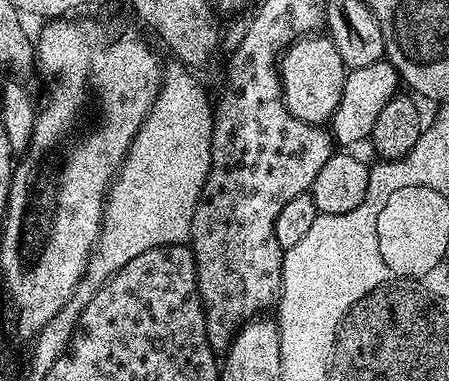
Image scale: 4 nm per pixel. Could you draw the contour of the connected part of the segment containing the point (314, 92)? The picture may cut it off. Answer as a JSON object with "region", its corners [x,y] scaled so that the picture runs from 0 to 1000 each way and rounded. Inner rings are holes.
{"region":[[[728,92],[670,97],[641,123],[621,155],[621,205],[630,220],[630,265],[661,312],[690,328],[726,331],[759,270],[777,184],[759,155],[759,134]]]}

